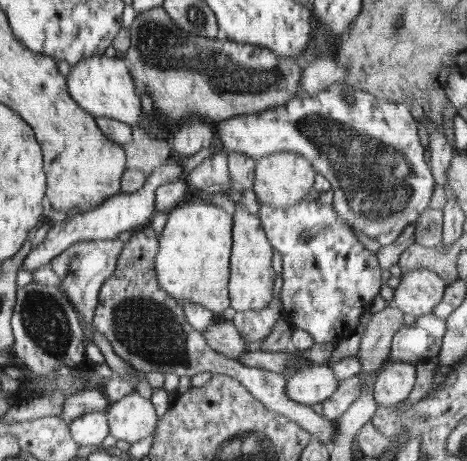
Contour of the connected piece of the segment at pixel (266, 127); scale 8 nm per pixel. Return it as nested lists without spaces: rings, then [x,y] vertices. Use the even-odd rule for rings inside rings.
[[[344,82],[331,84],[315,95],[299,93],[283,106],[219,121],[214,130],[226,153],[240,152],[255,161],[279,152],[293,152],[304,157],[330,182],[332,208],[337,215],[353,230],[376,239],[381,246],[395,242],[405,228],[416,223],[427,210],[437,187],[430,165],[425,162],[425,148],[410,106],[404,102],[383,101],[367,92],[351,89]],[[347,94],[351,94],[351,104],[346,100]]]

